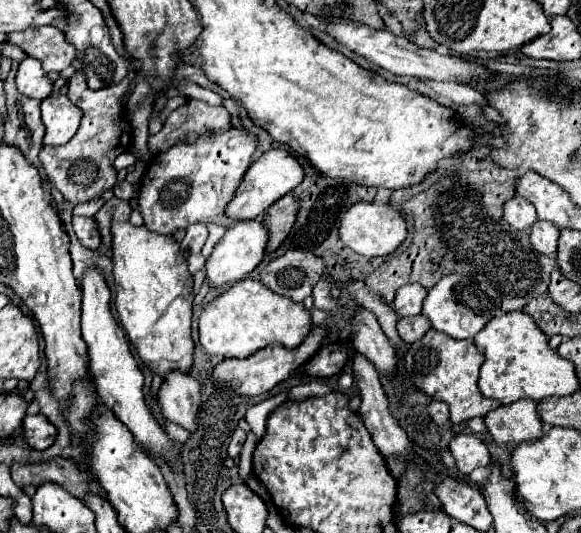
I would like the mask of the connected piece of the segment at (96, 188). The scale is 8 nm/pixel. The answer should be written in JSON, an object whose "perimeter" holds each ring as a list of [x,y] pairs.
{"perimeter":[[[75,72],[75,76],[69,80],[67,98],[71,98],[71,102],[83,110],[81,126],[73,136],[73,140],[69,140],[67,144],[43,146],[39,152],[39,160],[51,184],[63,194],[67,202],[83,204],[101,198],[105,190],[113,190],[113,186],[117,184],[117,170],[113,168],[113,162],[121,152],[127,150],[129,146],[127,134],[131,134],[131,126],[127,122],[119,128],[119,112],[123,110],[123,98],[129,94],[129,86],[131,82],[129,78],[125,78],[113,88],[89,90],[85,76],[81,72]]]}

